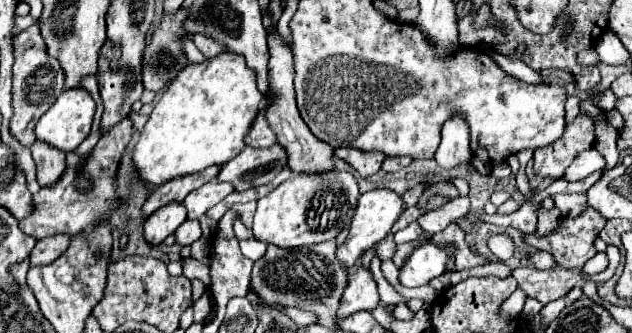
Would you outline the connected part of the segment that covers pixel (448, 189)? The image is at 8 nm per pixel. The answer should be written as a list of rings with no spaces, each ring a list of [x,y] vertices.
[[[436,182],[436,184],[430,184],[430,188],[422,194],[422,198],[418,202],[418,208],[426,208],[426,204],[430,202],[430,198],[436,196],[436,194],[440,194],[444,198],[456,198],[458,196],[458,190],[456,190],[456,186],[452,182]]]

